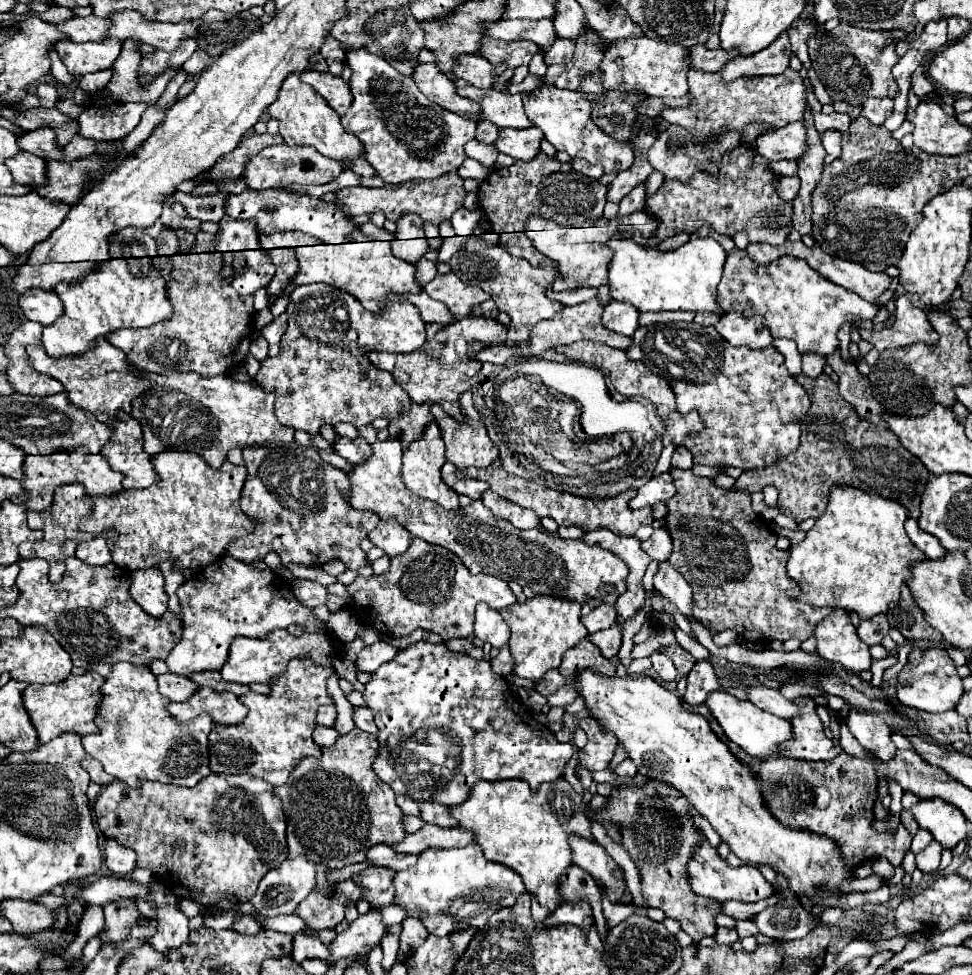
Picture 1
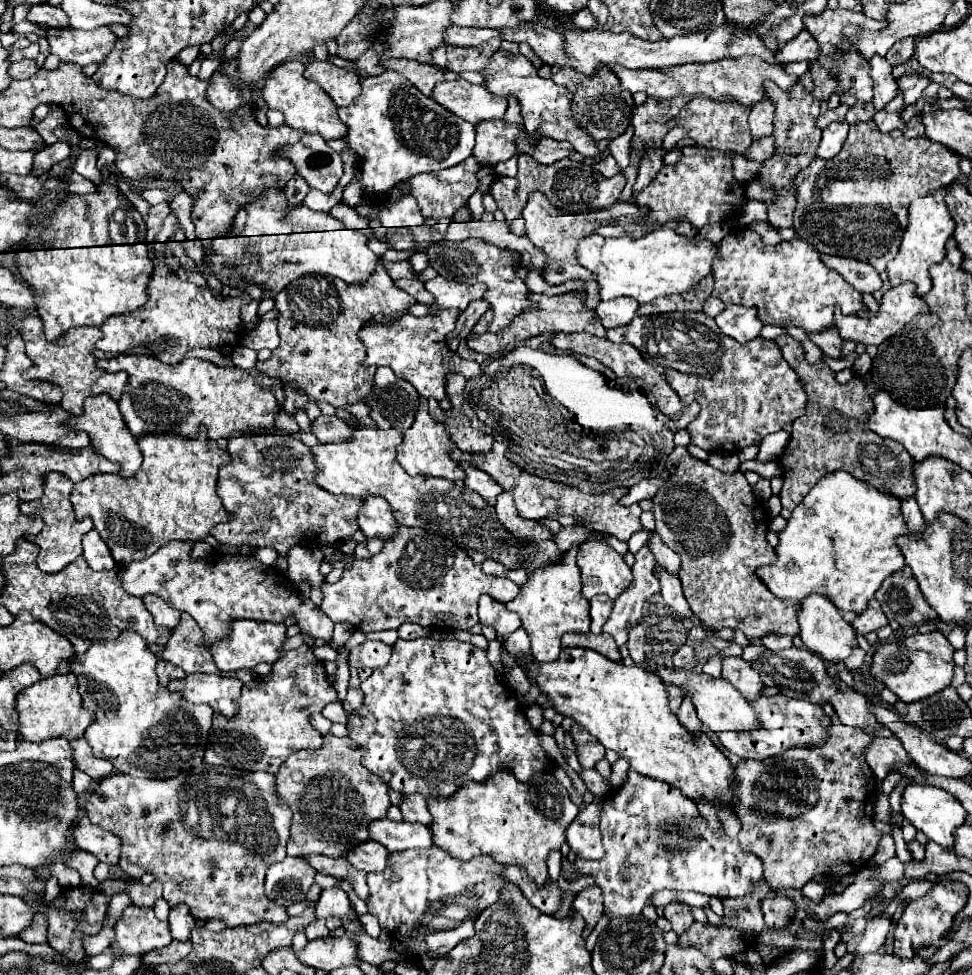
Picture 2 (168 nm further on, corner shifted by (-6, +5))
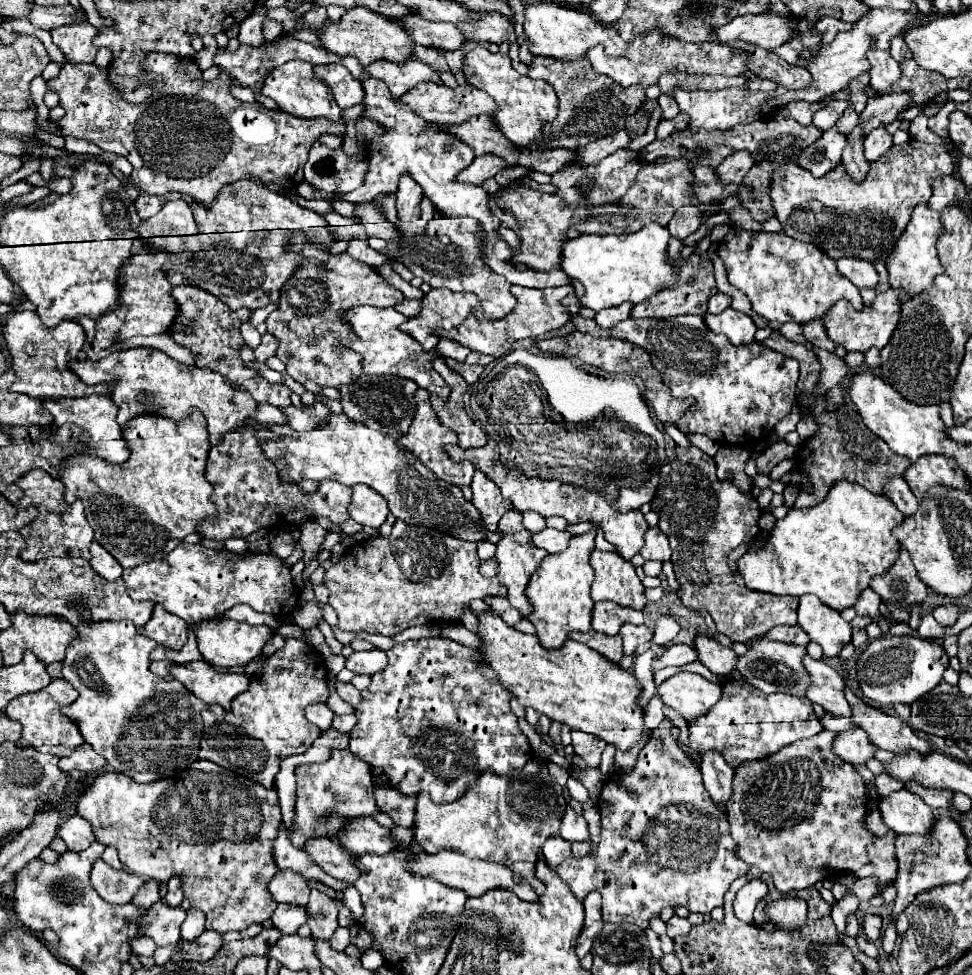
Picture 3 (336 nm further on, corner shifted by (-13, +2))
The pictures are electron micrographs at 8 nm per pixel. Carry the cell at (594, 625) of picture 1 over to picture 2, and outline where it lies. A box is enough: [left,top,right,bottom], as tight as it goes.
[591,596,613,632]

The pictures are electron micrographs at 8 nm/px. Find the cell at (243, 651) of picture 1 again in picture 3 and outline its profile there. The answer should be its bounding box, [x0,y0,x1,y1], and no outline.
[190,617,274,667]

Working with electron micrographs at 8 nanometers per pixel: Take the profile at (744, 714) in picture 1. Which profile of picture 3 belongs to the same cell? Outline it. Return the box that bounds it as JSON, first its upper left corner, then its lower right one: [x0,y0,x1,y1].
[656,671,720,719]

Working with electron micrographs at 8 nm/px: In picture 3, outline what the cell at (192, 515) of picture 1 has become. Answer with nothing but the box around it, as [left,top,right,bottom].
[60,411,216,567]

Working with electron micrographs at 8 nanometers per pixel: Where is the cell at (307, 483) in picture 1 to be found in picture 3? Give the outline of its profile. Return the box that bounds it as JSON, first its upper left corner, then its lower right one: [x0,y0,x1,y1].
[196,427,352,541]

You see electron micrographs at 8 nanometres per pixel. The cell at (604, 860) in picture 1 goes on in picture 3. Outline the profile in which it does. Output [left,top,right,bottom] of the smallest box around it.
[560,807,590,843]

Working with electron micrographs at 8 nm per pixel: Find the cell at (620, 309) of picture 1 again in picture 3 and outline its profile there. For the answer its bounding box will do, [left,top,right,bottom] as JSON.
[596,303,632,329]

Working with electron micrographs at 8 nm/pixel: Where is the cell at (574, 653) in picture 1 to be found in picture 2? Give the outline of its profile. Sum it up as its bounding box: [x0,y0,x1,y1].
[561,632,621,662]

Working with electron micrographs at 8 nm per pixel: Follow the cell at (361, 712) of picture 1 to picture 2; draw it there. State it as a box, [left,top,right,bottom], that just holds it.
[343,688,363,712]

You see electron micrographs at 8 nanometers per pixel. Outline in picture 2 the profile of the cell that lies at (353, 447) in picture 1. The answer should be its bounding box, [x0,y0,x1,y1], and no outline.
[313,416,353,444]

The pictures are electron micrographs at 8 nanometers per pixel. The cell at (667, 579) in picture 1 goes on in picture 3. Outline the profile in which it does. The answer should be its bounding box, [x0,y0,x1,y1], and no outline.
[640,527,672,561]

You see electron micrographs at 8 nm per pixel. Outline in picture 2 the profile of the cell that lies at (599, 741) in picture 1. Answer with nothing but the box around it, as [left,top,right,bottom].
[571,724,605,768]

